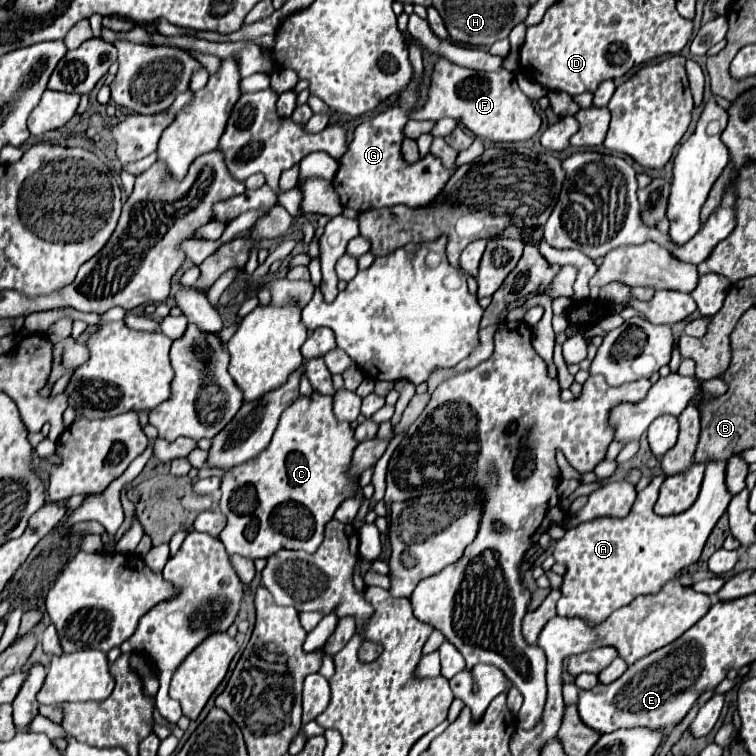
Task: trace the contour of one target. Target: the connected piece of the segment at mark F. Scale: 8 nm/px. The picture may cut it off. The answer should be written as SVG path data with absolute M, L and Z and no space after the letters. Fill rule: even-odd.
M440 58L434 74L438 76L430 86L430 96L422 108L414 110L414 120L428 120L430 102L430 116L434 116L436 120L446 116L454 118L462 126L472 130L478 138L486 138L492 142L524 142L540 130L542 120L528 96L520 90L512 72L478 72Z

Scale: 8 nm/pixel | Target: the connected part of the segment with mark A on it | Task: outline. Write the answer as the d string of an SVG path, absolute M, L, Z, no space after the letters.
M708 462L700 496L686 514L654 514L652 506L662 484L662 478L656 476L654 482L638 492L628 516L596 518L566 530L554 546L554 560L568 568L560 588L562 598L558 600L558 614L578 616L590 626L598 626L614 610L630 604L636 596L660 592L682 568L694 564L700 558L712 528L732 500L724 484L724 466L726 462Z

